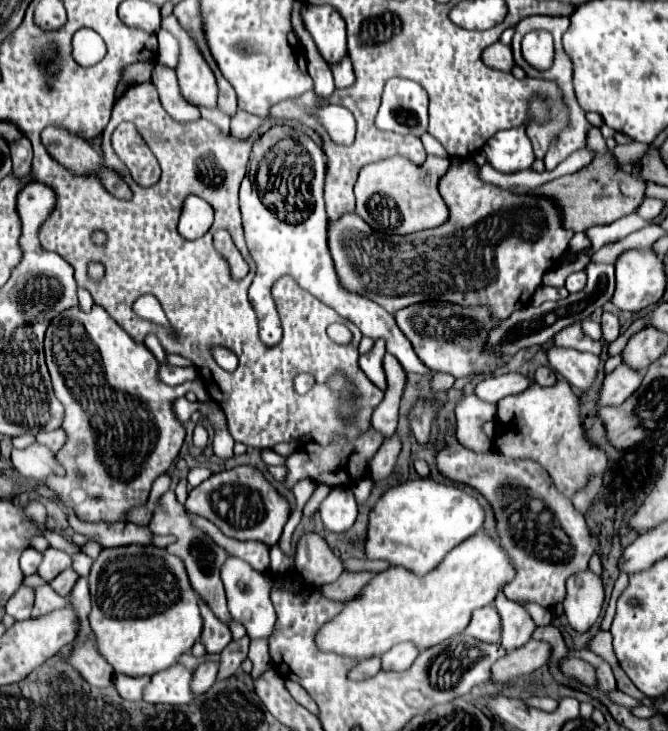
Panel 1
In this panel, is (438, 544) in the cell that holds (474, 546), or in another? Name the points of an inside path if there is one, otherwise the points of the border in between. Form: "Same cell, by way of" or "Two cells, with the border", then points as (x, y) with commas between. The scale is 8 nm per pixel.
Two cells, with the border (389, 566), (399, 566), (413, 572), (416, 576), (425, 576), (430, 570), (436, 568), (458, 544), (466, 540)

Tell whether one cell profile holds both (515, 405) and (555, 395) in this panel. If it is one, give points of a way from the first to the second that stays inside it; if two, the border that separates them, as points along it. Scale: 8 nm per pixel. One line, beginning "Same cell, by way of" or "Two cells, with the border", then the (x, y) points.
Same cell, by way of (535, 396)

